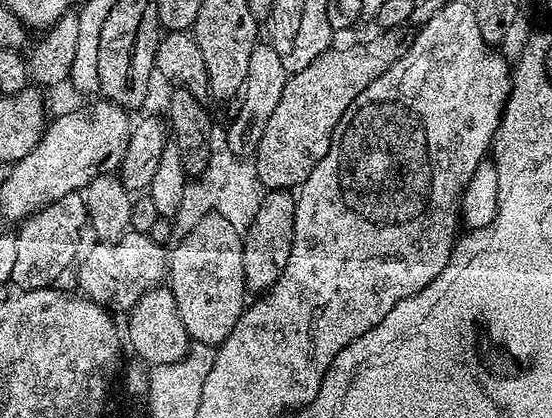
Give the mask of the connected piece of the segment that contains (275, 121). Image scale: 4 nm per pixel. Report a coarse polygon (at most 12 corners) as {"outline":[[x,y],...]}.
{"outline":[[401,33],[328,49],[287,77],[256,138],[267,191],[301,187]]}

